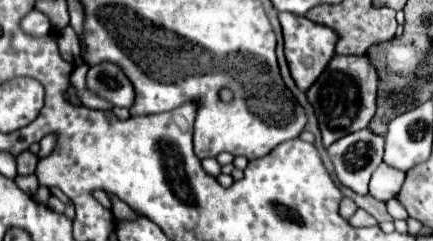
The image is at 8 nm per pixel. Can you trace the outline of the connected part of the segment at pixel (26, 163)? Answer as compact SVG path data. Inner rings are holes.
M29 150L22 152L16 158L17 174L29 175L33 174L38 162L37 155L33 154Z

